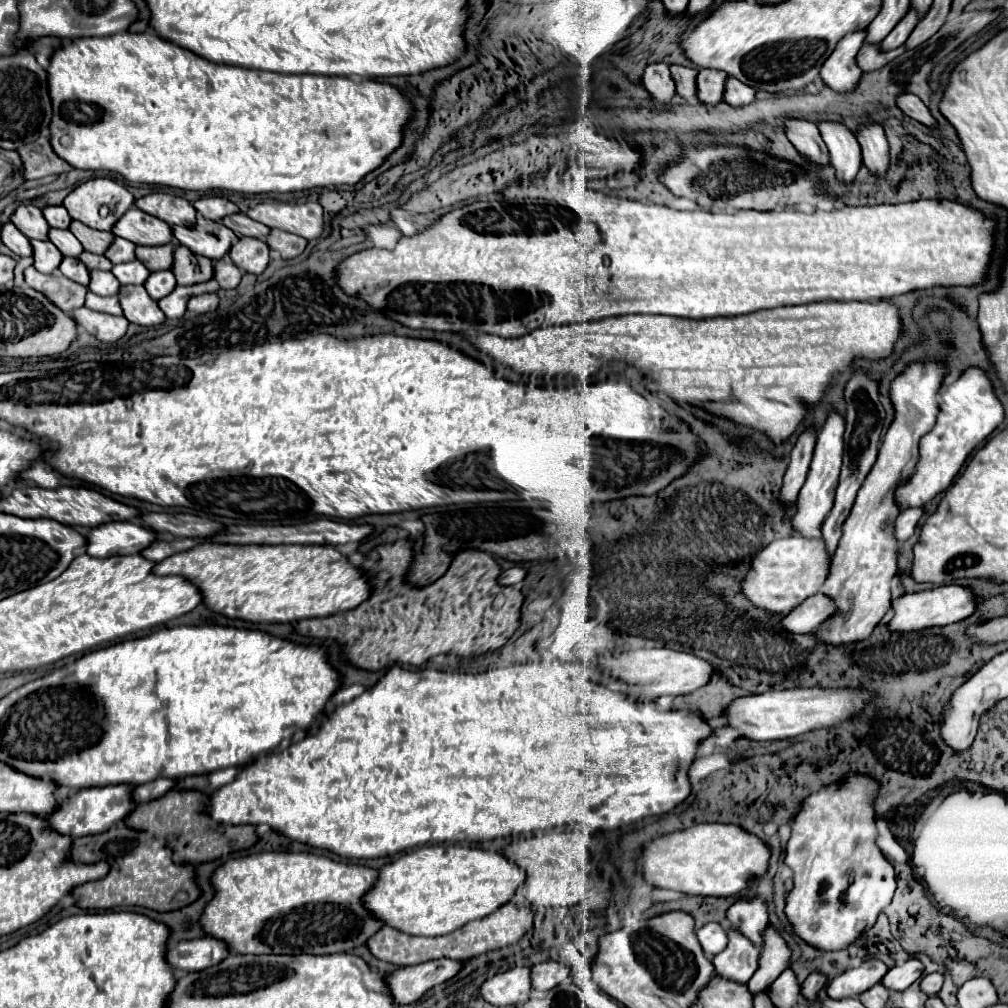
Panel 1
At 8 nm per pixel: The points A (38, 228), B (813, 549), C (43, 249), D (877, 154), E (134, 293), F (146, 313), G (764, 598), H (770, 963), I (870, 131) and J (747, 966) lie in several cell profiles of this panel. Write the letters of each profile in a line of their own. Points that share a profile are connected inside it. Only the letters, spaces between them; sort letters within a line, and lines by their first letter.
A
B G
C
D I
E F
H
J

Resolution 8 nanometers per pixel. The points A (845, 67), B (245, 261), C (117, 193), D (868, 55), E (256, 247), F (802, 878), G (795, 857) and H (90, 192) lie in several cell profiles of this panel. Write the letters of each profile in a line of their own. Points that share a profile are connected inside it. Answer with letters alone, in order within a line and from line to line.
A
B E
C H
D
F G

